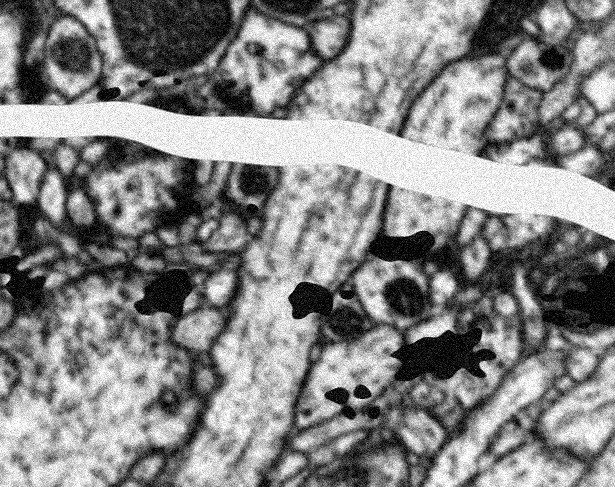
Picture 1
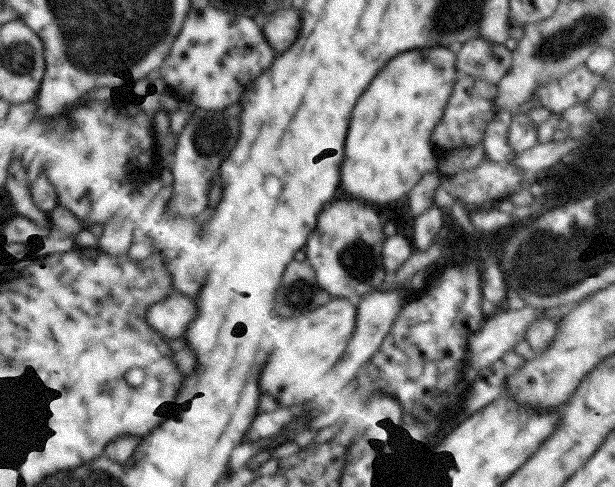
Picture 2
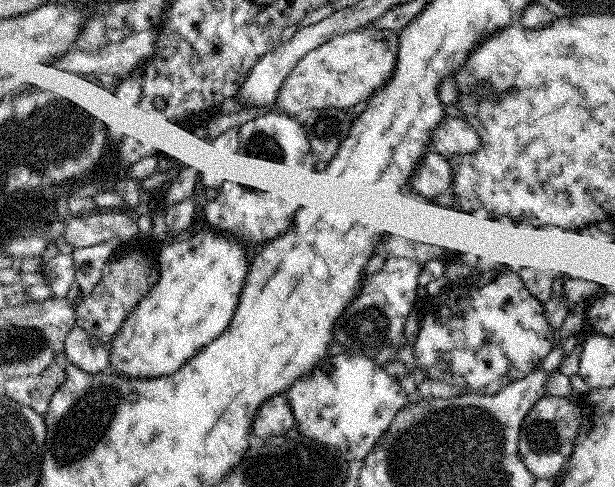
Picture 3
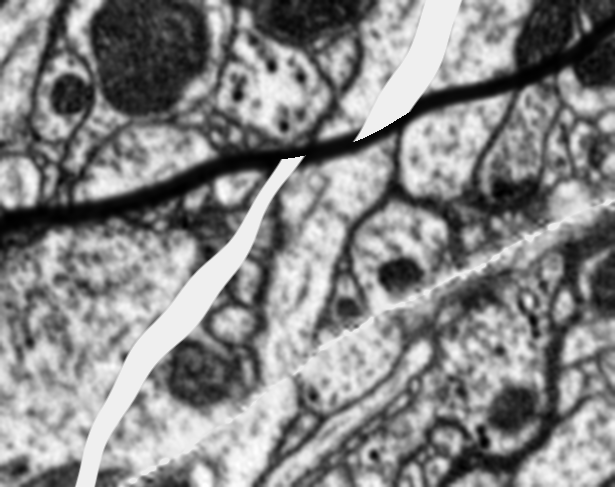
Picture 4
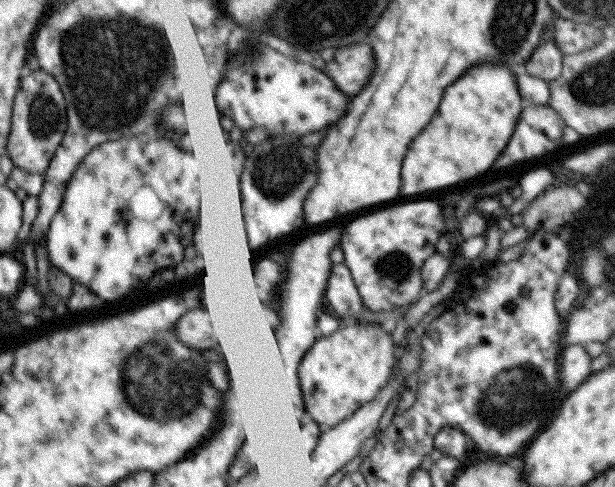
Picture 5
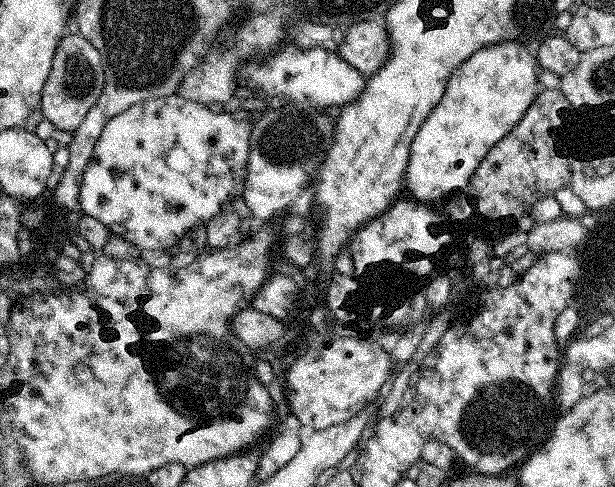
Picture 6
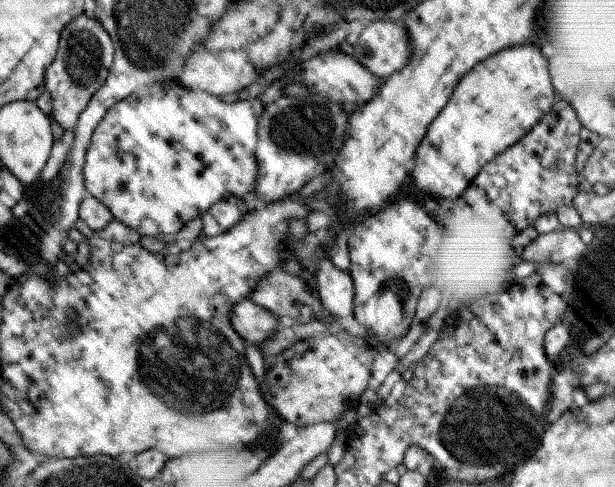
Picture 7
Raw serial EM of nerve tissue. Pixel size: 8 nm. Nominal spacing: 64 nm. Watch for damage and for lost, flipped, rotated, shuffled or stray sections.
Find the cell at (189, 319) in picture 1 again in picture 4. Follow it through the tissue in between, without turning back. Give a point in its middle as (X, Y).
(234, 326)

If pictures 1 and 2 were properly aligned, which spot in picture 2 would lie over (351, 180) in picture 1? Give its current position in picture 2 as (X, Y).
(303, 137)

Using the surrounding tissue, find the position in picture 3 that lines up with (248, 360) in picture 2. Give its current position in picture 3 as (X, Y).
(399, 83)

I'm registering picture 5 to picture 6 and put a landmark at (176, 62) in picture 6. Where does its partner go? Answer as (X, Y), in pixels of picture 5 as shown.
(141, 96)

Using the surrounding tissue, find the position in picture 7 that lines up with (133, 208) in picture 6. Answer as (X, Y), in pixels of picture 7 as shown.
(132, 190)

